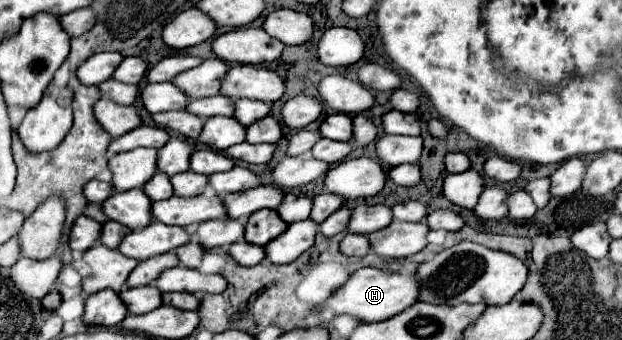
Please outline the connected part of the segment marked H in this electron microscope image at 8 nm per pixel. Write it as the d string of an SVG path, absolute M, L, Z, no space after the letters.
M364 267L354 271L348 277L348 281L334 291L332 297L328 297L324 303L318 305L318 309L332 309L336 315L352 315L364 323L374 323L394 317L414 301L416 301L416 281L412 281L412 275L406 277L398 273L386 273L374 267Z

